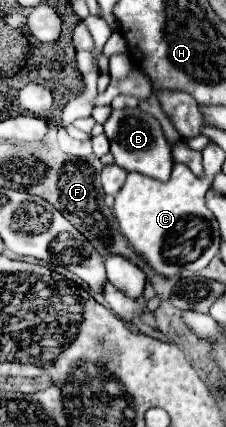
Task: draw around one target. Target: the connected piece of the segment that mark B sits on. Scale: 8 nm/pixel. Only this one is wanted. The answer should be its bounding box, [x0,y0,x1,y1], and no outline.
[104,108,172,182]

